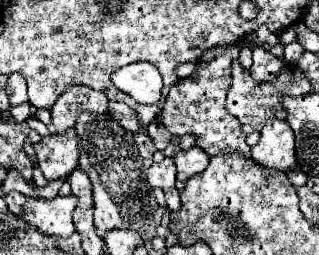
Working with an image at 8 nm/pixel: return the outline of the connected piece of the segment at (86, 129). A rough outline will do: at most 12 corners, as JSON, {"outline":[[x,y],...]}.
{"outline":[[79,114],[79,168],[97,234],[141,230],[159,204],[109,114]]}

